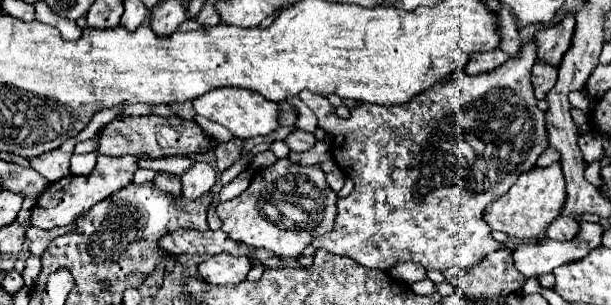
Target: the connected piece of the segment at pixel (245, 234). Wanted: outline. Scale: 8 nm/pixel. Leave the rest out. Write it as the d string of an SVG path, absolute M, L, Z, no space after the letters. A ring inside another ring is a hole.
M288 158L276 160L272 166L254 174L250 186L234 200L216 206L222 220L222 232L232 240L272 250L278 256L300 256L302 250L318 236L334 228L336 194L326 184L326 174L320 166L296 166ZM286 200L306 212L306 218L276 218L276 202Z

